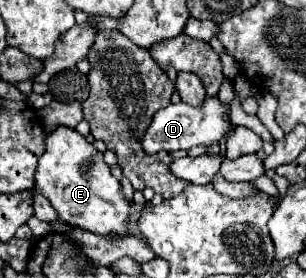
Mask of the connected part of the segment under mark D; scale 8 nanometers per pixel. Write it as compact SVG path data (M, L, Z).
M207 96L203 104L191 106L191 104L169 104L163 110L159 110L153 116L151 126L147 128L145 138L141 140L147 154L155 154L159 150L189 150L193 146L211 146L221 142L221 138L231 130L231 118L229 118L229 106L221 104L217 96Z

